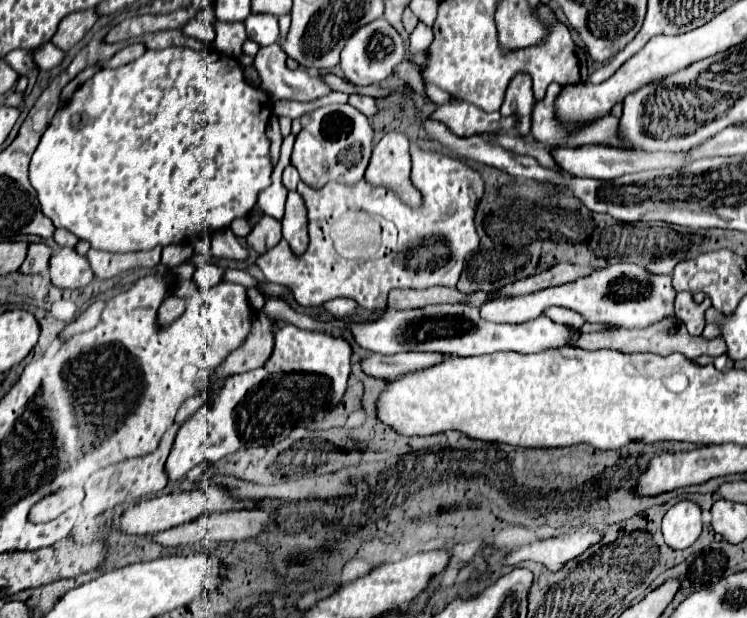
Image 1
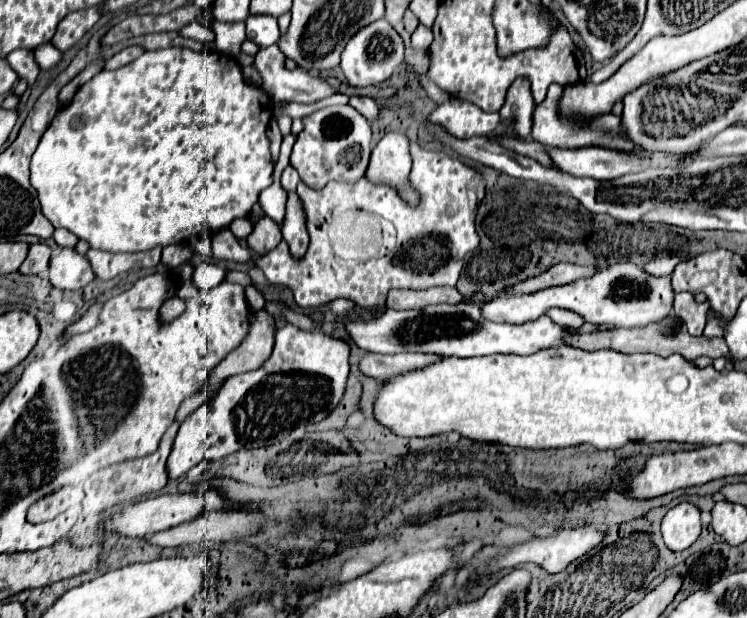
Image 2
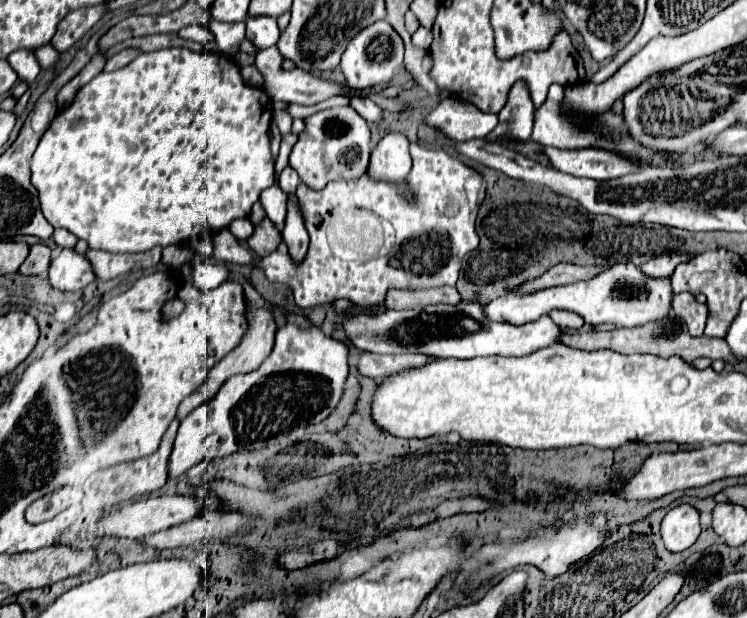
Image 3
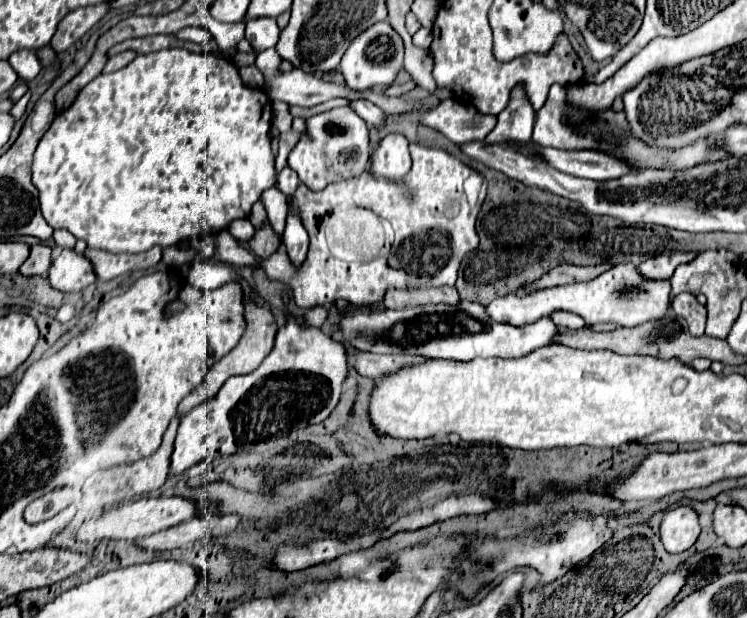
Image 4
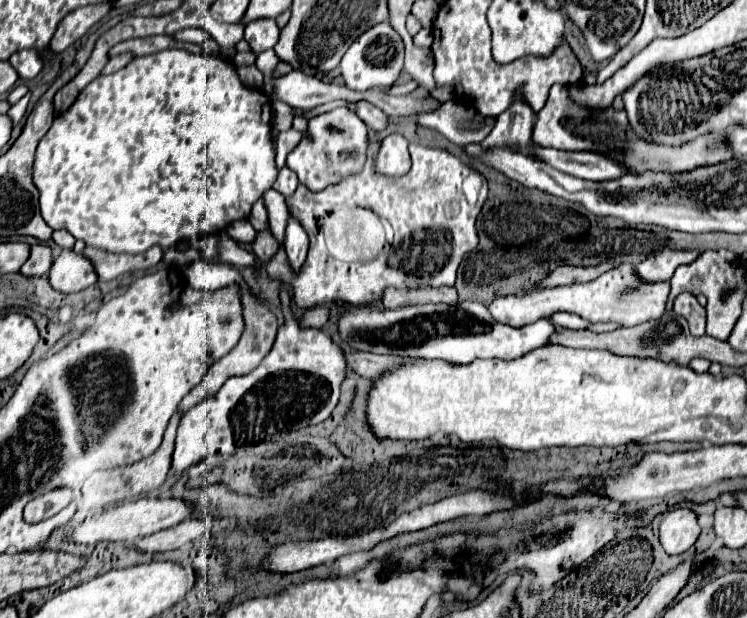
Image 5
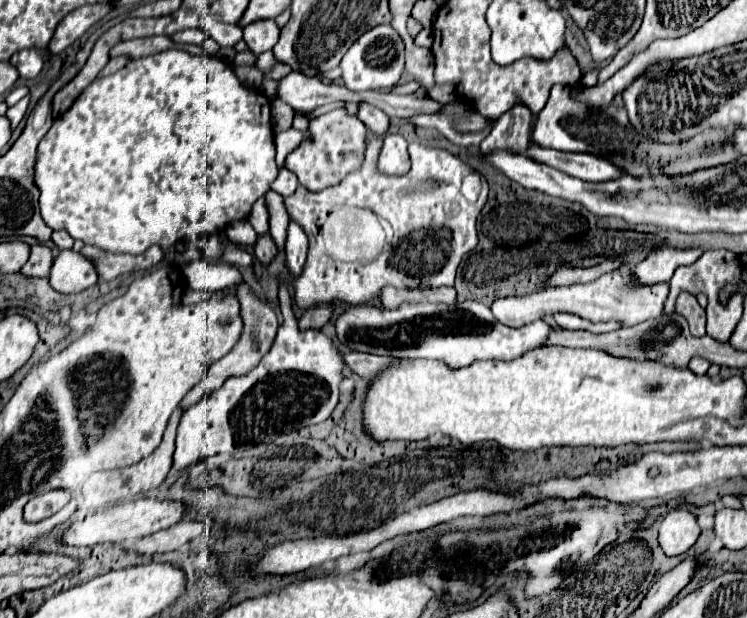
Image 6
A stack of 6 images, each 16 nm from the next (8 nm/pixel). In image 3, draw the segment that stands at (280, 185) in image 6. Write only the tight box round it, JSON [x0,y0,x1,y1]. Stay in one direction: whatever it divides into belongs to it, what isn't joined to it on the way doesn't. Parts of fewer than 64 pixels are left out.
[278,166,300,194]

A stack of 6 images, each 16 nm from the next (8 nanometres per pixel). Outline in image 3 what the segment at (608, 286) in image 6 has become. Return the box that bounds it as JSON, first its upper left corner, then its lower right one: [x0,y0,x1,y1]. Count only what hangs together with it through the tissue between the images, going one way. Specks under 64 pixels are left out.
[484,264,672,328]

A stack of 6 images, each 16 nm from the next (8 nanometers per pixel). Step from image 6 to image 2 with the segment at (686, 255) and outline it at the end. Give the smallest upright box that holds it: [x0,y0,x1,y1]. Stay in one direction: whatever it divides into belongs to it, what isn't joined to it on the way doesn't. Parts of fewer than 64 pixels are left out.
[642,254,686,276]

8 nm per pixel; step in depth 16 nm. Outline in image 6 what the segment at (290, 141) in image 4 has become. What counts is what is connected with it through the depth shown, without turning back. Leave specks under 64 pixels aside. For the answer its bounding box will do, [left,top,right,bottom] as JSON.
[276,128,310,168]

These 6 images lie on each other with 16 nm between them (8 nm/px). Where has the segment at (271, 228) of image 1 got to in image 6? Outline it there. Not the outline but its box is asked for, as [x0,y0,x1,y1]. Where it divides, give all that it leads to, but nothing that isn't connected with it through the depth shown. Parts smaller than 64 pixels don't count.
[254,234,278,268]

